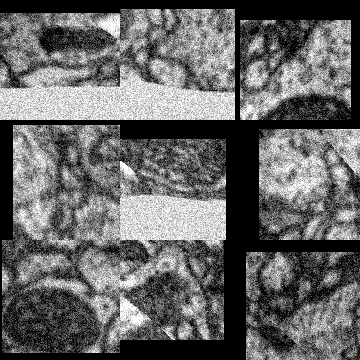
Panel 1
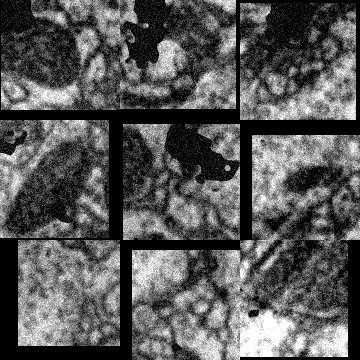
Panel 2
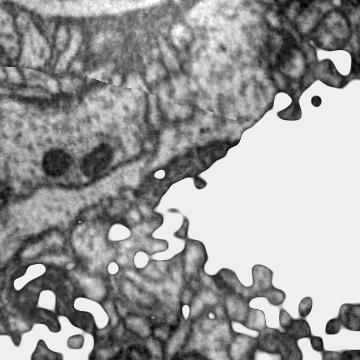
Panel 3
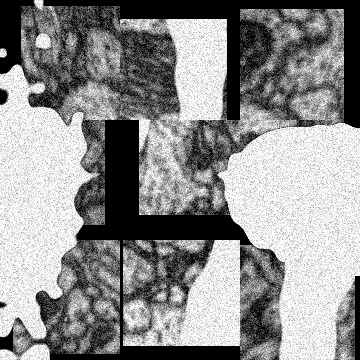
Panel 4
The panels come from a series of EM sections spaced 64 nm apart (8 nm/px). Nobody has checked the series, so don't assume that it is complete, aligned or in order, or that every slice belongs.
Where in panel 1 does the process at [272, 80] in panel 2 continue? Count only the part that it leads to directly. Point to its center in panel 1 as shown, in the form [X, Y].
[255, 76]

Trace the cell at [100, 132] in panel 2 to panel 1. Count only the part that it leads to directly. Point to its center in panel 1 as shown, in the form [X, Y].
[198, 268]

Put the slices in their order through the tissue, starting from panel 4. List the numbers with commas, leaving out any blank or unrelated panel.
4, 3, 1, 2

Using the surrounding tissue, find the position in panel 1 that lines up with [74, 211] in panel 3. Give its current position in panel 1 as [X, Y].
[83, 242]

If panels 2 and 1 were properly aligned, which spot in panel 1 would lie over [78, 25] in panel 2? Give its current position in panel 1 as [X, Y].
[101, 293]

